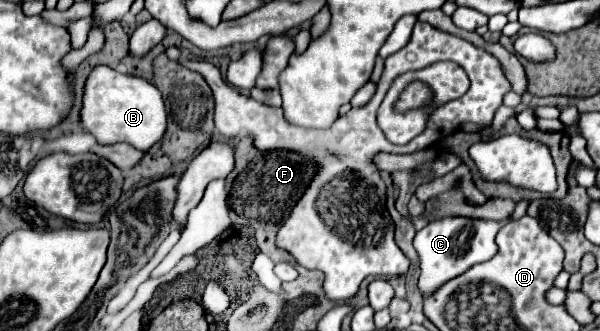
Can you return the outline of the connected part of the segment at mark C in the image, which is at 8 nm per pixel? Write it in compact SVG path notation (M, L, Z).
M444 216L438 220L428 222L420 232L414 236L414 248L418 250L420 258L420 280L418 286L422 294L432 294L436 288L440 288L450 278L466 272L470 266L478 262L490 260L498 252L496 234L504 226L504 220L476 220L476 218L464 218L464 216Z

